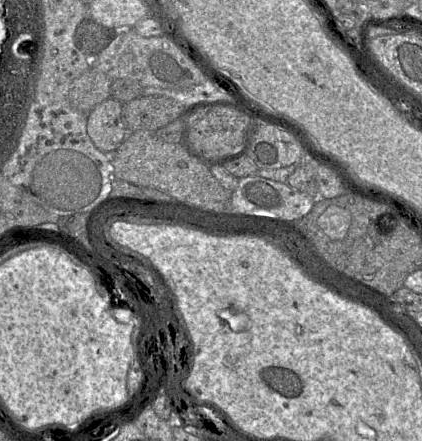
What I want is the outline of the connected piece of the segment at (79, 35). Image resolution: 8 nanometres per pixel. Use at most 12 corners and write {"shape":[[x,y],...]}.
{"shape":[[92,18],[76,29],[75,42],[92,58],[110,44],[116,31]]}

